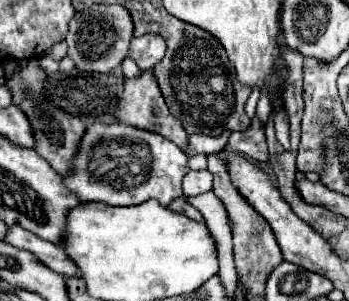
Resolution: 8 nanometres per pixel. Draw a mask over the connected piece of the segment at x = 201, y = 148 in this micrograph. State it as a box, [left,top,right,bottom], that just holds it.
[183,131,231,157]

